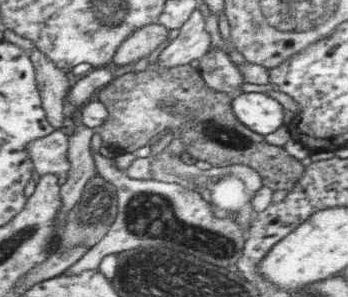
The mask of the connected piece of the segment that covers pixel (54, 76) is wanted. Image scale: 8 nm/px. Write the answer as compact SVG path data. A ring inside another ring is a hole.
M36 47L28 54L34 64L45 119L55 130L61 129L63 120L65 120L63 98L67 96L68 73L61 68L57 68L55 63Z

